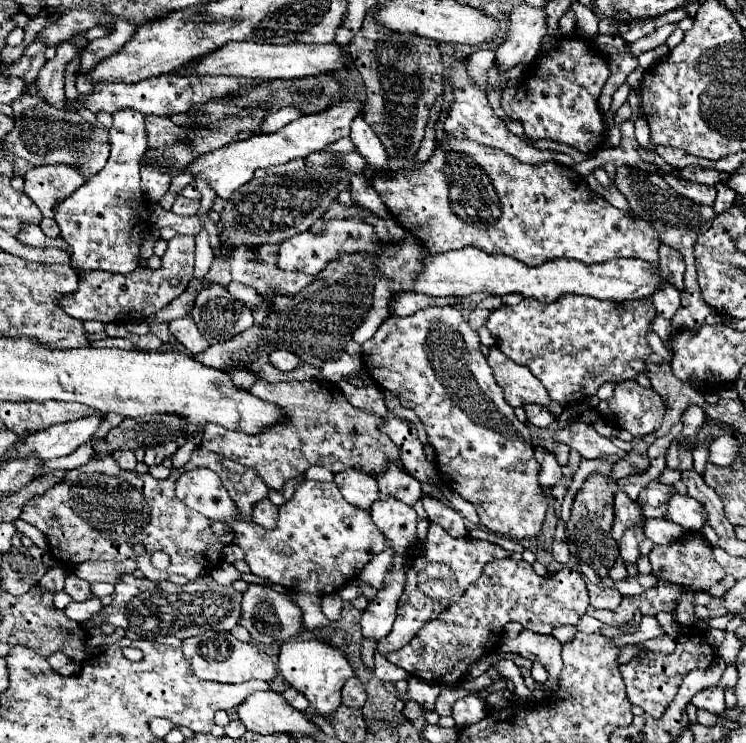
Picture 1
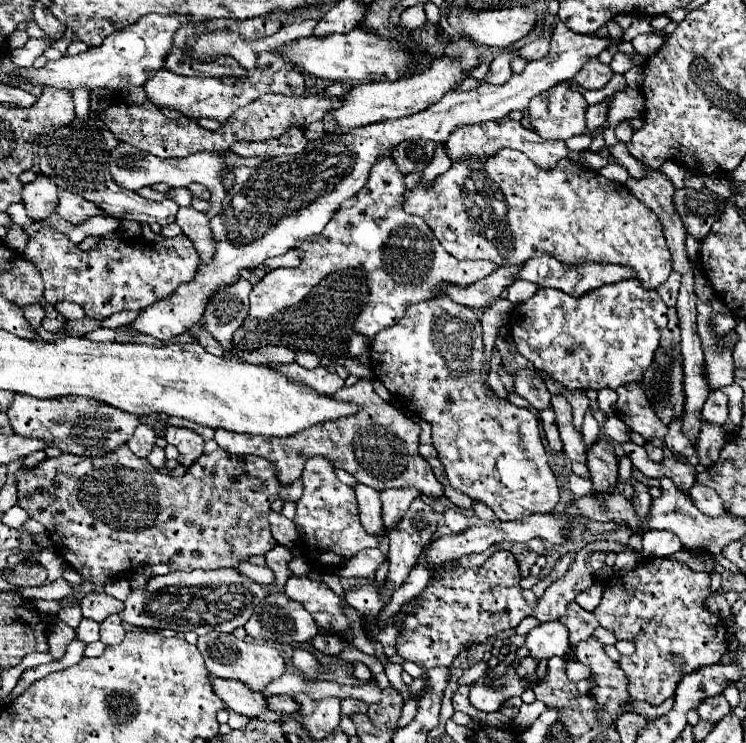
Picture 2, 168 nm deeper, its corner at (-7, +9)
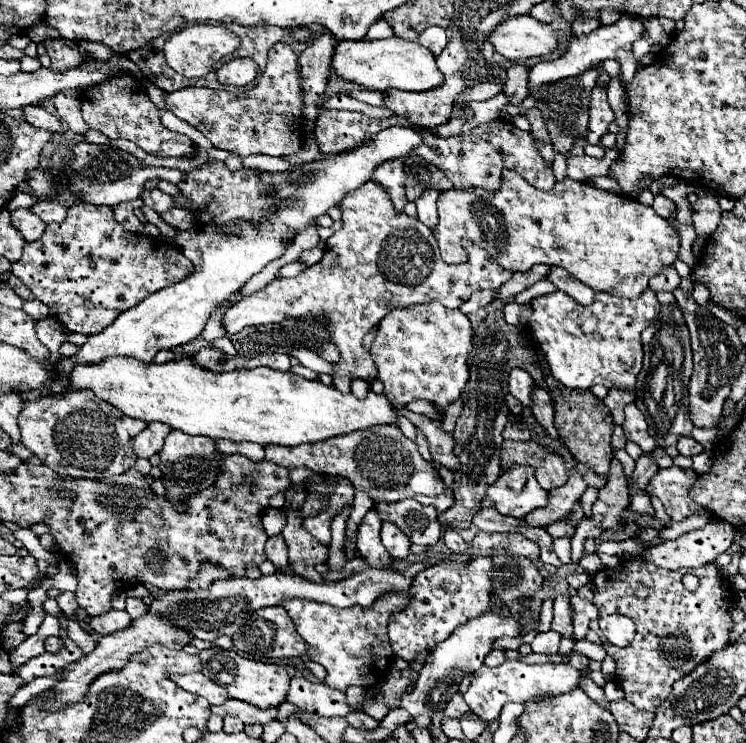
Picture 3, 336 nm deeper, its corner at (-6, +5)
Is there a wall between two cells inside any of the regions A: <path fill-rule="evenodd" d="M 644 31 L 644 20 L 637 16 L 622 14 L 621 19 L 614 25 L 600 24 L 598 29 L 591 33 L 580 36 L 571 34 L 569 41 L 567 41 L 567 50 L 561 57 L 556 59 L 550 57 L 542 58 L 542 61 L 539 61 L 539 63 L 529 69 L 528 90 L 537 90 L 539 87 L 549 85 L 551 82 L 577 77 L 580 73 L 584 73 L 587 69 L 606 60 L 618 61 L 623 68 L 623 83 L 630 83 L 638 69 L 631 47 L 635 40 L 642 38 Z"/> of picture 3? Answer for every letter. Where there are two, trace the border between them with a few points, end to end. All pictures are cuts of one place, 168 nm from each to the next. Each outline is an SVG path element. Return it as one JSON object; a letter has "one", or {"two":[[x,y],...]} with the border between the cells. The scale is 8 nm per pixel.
{"A":"one"}

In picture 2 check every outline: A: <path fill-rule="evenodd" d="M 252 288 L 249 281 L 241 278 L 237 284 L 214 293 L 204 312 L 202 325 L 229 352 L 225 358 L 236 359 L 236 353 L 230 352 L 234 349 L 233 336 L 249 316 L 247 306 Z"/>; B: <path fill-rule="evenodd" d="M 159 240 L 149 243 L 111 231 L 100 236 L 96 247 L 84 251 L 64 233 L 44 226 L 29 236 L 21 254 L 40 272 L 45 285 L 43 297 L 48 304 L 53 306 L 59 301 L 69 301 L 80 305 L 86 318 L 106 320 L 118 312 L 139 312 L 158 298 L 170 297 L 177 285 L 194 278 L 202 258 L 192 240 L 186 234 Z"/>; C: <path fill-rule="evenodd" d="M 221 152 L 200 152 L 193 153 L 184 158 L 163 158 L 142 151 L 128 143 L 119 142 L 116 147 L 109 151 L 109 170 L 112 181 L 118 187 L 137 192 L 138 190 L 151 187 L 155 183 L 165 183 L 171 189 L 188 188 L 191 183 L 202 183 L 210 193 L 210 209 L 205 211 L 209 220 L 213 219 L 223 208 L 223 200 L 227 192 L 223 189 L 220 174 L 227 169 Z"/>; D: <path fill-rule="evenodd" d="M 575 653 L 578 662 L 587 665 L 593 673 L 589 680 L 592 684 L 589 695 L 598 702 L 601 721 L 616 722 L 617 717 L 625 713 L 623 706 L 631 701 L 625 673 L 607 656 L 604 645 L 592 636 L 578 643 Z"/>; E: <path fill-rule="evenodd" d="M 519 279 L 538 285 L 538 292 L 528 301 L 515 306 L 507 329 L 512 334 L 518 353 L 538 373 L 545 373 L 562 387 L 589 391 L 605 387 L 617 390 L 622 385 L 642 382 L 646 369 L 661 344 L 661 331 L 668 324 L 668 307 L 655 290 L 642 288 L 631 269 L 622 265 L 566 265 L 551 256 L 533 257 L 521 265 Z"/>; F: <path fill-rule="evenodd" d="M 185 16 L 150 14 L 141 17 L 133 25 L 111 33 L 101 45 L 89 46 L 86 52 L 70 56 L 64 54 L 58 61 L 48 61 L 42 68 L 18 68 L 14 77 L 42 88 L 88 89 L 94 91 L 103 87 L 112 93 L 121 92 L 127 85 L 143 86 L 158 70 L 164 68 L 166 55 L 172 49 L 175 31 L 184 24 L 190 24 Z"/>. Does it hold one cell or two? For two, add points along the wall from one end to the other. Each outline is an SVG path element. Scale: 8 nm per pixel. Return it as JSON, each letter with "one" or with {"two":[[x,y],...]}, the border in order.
{"A":"one","B":"one","C":"one","D":"one","E":{"two":[[632,278],[624,277],[609,282],[581,296],[572,296],[557,288],[538,288]]},"F":"one"}

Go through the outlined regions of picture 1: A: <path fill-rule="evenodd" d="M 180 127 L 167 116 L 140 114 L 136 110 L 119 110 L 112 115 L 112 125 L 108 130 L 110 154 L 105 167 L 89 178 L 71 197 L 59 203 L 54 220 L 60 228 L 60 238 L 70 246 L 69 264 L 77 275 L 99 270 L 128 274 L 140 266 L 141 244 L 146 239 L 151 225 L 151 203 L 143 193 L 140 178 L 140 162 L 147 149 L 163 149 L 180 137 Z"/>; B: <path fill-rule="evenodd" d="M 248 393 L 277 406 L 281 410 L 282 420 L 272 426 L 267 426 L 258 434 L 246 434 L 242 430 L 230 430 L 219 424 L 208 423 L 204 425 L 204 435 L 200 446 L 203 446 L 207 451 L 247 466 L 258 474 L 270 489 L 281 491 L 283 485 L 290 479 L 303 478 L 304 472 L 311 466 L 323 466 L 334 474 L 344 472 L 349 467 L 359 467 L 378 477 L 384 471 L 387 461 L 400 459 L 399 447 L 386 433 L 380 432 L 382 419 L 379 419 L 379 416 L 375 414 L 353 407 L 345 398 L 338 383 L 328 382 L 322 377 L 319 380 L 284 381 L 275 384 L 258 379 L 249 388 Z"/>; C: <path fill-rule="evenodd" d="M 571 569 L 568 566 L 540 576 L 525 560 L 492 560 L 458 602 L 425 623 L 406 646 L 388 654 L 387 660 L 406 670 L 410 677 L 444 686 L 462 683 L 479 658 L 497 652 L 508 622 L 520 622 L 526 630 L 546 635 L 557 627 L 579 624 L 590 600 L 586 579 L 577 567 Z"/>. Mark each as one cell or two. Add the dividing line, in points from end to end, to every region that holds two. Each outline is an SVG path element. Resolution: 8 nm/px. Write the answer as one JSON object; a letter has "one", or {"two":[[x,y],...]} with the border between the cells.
{"A":{"two":[[146,117],[146,145],[148,148]]},"B":"one","C":"one"}

